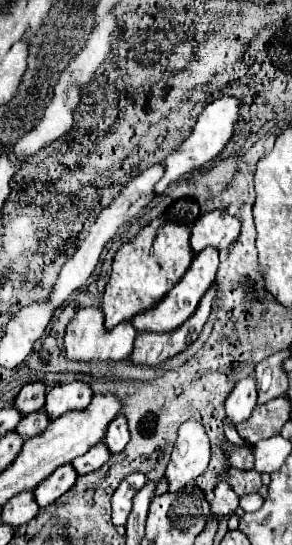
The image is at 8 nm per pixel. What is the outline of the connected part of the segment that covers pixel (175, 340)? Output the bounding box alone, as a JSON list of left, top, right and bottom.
[130,289,214,367]

